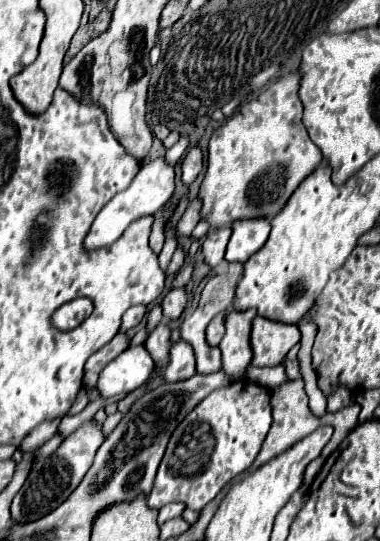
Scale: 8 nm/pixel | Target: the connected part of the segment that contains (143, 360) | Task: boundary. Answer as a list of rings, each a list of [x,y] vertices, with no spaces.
[[[144,345],[126,349],[114,361],[110,361],[98,379],[102,397],[114,397],[140,387],[152,373],[152,359]]]

